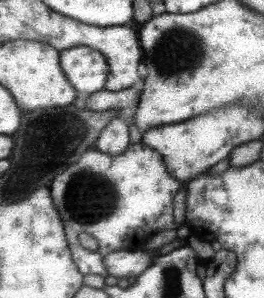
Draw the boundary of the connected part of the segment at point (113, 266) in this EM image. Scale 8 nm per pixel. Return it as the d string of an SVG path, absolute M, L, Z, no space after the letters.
M120 250L120 251L113 251L113 253L107 254L105 256L104 262L105 262L105 271L104 274L112 275L112 277L134 277L134 279L130 279L130 281L135 280L137 276L144 273L146 270L149 270L150 266L153 266L153 257L150 255L147 255L142 250Z

